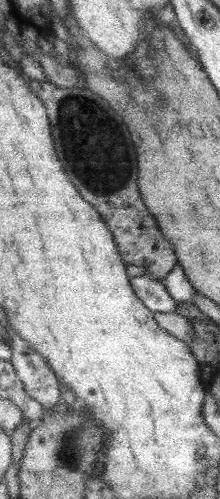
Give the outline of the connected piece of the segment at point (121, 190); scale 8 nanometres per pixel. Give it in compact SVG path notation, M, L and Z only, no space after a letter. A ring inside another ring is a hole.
M47 80L27 82L30 90L46 104L55 147L59 159L67 167L67 175L71 175L82 197L94 205L114 232L124 262L144 267L155 279L164 282L178 264L178 256L175 245L162 234L157 219L143 200L138 183L138 151L135 151L131 128L124 117L107 103L107 99L87 88L57 87Z

